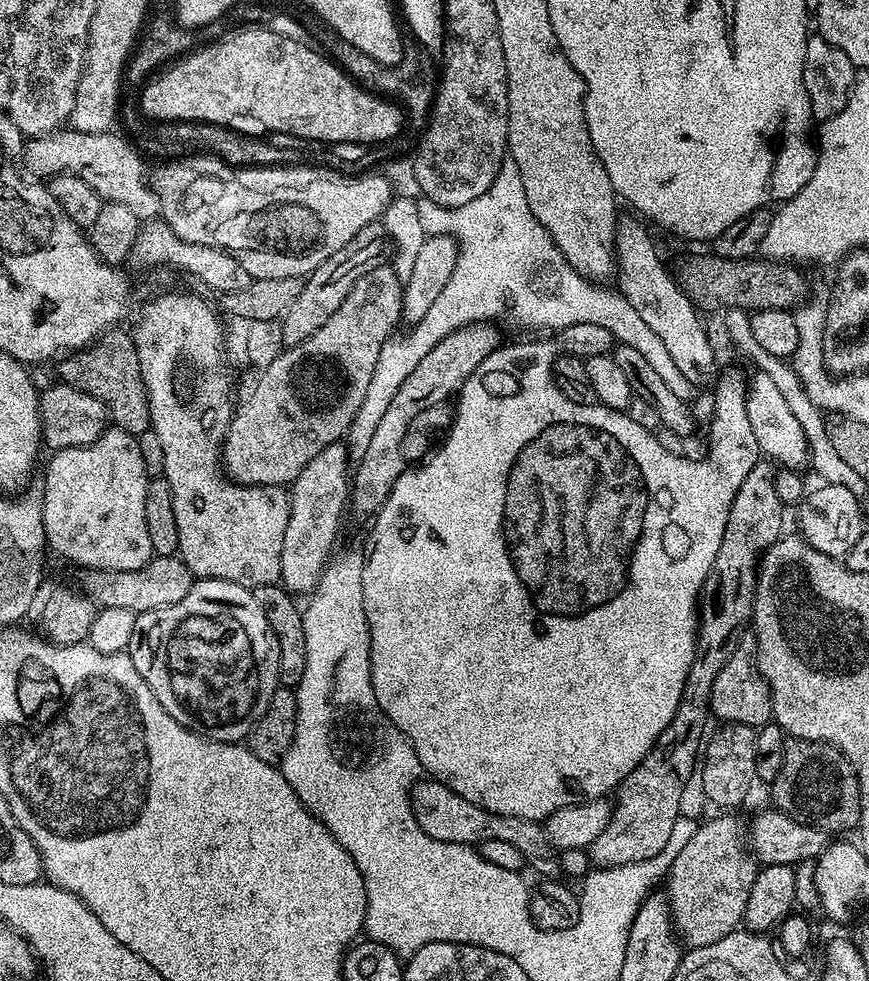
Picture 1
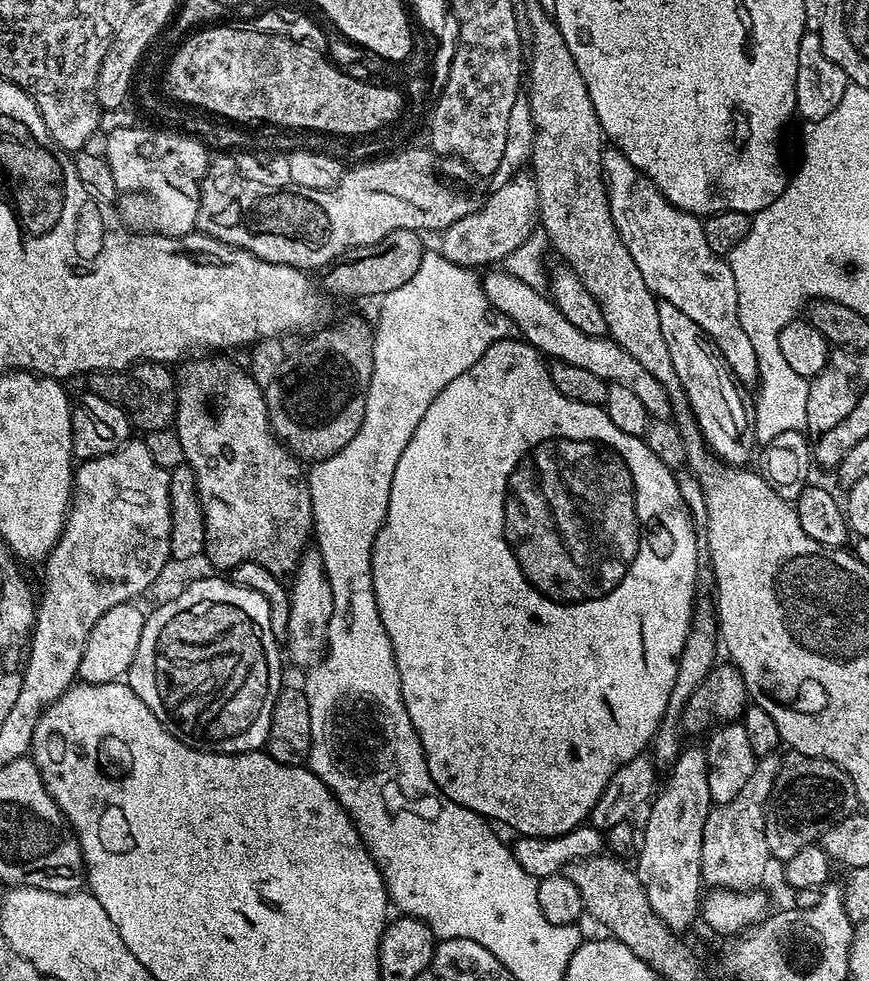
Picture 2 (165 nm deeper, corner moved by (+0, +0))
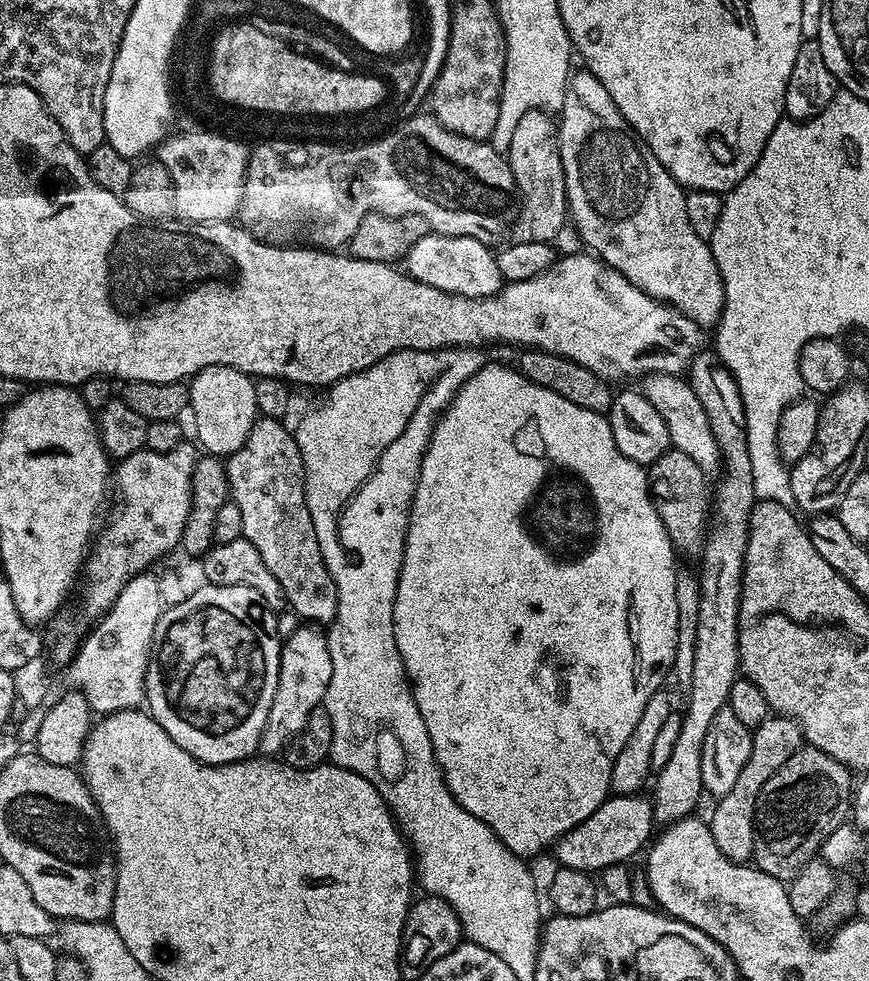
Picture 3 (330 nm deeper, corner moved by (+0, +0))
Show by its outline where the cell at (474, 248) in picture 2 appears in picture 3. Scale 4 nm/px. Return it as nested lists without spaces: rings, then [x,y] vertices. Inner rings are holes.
[[[538,110],[522,114],[512,131],[512,141],[506,145],[506,159],[522,197],[522,207],[510,232],[511,239],[517,244],[555,241],[564,223],[567,225],[570,220],[557,121],[549,113]]]

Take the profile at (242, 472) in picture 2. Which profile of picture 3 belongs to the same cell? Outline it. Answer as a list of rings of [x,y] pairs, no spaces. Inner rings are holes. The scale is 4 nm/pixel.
[[[257,419],[245,444],[236,453],[227,457],[228,491],[231,503],[236,503],[236,508],[240,511],[243,539],[249,540],[254,550],[262,554],[266,570],[270,570],[270,574],[278,578],[278,586],[282,586],[284,596],[288,600],[288,608],[296,611],[304,619],[301,621],[309,625],[327,626],[336,619],[338,590],[334,586],[334,578],[330,578],[330,570],[326,570],[326,562],[318,546],[318,534],[314,534],[314,522],[306,506],[302,454],[298,450],[293,429],[289,425],[287,428],[286,425],[284,420]]]

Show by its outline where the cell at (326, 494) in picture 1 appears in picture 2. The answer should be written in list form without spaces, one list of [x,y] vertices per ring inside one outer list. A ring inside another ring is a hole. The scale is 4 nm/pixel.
[[[316,546],[301,552],[295,572],[290,576],[290,591],[288,593],[290,618],[288,619],[288,634],[286,637],[286,656],[293,660],[303,670],[311,669],[320,663],[322,653],[328,647],[328,627],[332,613],[332,591],[326,578],[322,554]]]

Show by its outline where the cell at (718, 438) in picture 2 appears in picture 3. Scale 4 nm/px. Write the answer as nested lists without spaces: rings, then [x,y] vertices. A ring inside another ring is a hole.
[[[704,350],[692,359],[692,367],[686,373],[698,402],[706,410],[706,418],[714,438],[720,447],[723,472],[720,485],[714,488],[714,523],[704,537],[702,555],[699,557],[700,597],[698,598],[698,634],[695,647],[693,680],[688,693],[688,717],[680,721],[678,738],[670,753],[670,762],[655,773],[656,789],[650,792],[652,818],[657,825],[667,826],[683,820],[697,810],[696,803],[705,795],[702,782],[702,746],[706,742],[706,730],[714,722],[714,714],[722,710],[730,698],[730,690],[741,675],[740,647],[738,646],[738,614],[740,591],[744,581],[744,551],[748,545],[748,520],[752,508],[758,503],[754,494],[754,474],[750,470],[750,450],[746,442],[746,418],[740,391],[730,370],[715,351]],[[692,752],[692,772],[680,759]]]

